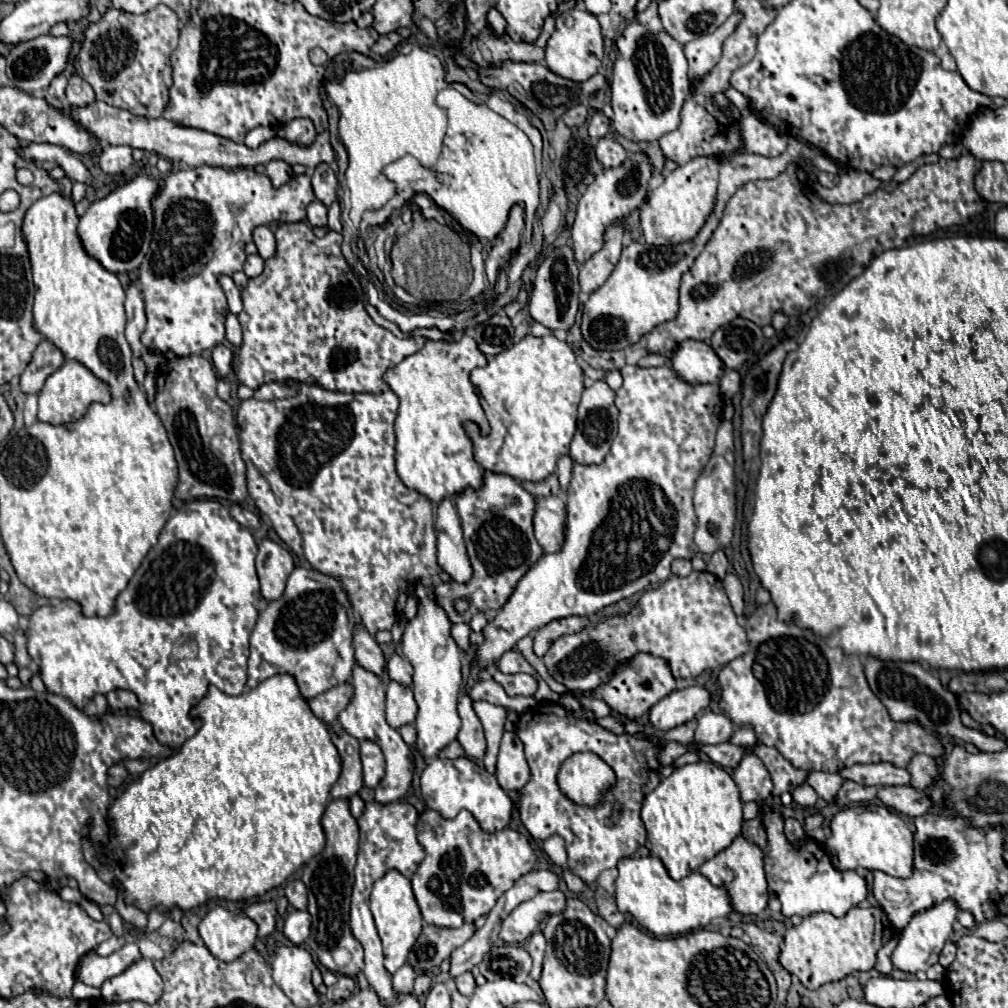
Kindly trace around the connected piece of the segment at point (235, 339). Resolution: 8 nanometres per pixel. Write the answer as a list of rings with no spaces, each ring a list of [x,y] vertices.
[[[232,313],[226,315],[226,339],[234,347],[238,347],[242,343],[242,329],[240,329],[240,323],[238,323],[236,315],[232,315]]]

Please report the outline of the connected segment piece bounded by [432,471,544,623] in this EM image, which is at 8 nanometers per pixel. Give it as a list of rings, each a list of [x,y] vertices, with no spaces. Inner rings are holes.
[[[484,471],[484,479],[478,489],[466,487],[454,495],[464,531],[466,553],[472,565],[472,579],[470,583],[460,585],[460,589],[452,589],[452,581],[432,585],[436,603],[446,611],[452,623],[470,623],[470,617],[480,611],[484,615],[492,615],[496,609],[500,609],[500,605],[504,605],[504,601],[508,601],[512,595],[516,581],[520,581],[520,577],[536,563],[536,557],[544,553],[536,537],[532,537],[532,501],[534,497],[520,483],[508,475],[492,471]],[[456,597],[470,597],[472,601],[472,607],[462,615],[452,607]]]

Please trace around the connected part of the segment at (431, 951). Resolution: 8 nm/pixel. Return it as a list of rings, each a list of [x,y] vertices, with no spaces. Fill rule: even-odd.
[[[424,925],[418,941],[408,953],[406,963],[416,971],[416,973],[426,973],[438,967],[450,953],[464,945],[468,937],[472,937],[474,925],[462,925],[458,929],[436,929],[434,925]]]

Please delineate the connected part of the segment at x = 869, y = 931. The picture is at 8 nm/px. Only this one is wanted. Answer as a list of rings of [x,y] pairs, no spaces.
[[[852,907],[844,917],[834,917],[830,913],[812,913],[808,917],[802,919],[802,923],[792,925],[786,933],[784,933],[784,949],[780,953],[780,963],[782,967],[790,973],[796,975],[800,979],[800,983],[808,989],[818,989],[824,983],[830,981],[840,981],[842,977],[854,973],[854,971],[870,971],[876,965],[876,951],[894,935],[892,925],[886,917],[886,913],[880,907]]]

